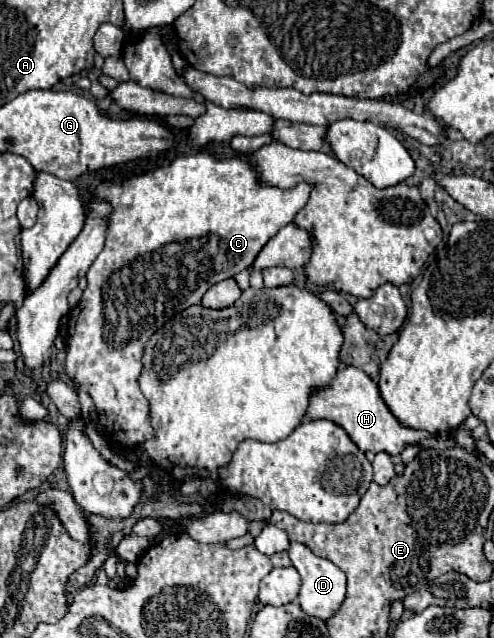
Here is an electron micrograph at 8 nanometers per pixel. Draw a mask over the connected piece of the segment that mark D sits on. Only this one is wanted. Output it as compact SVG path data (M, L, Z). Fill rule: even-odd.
M291 543L287 553L293 561L293 567L299 571L299 575L303 579L303 585L301 585L301 591L299 591L299 597L297 597L301 609L311 617L327 621L329 617L333 617L337 613L337 609L341 607L341 603L345 599L345 573L335 563L331 563L329 559L317 557L303 543Z

